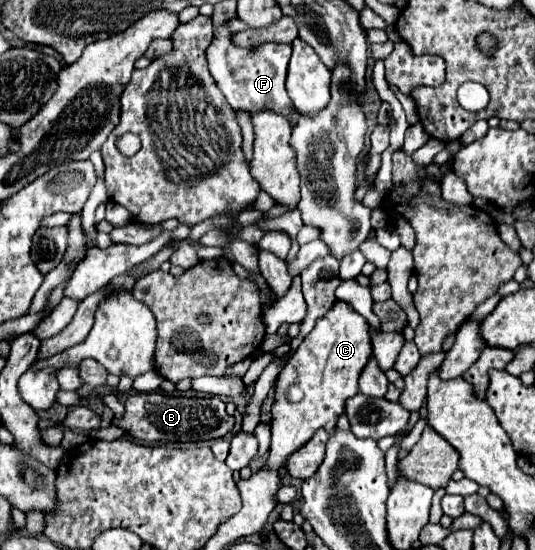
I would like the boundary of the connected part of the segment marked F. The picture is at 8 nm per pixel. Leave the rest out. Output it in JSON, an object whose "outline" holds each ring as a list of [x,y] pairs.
{"outline":[[[223,24],[215,30],[211,46],[207,48],[207,62],[211,76],[215,78],[217,86],[221,88],[223,96],[231,104],[231,108],[237,112],[261,112],[271,110],[275,114],[281,114],[289,118],[291,114],[299,114],[299,110],[293,106],[287,90],[285,90],[285,78],[287,78],[287,64],[291,58],[291,46],[289,44],[261,44],[253,48],[241,48],[233,44],[233,32]]]}

